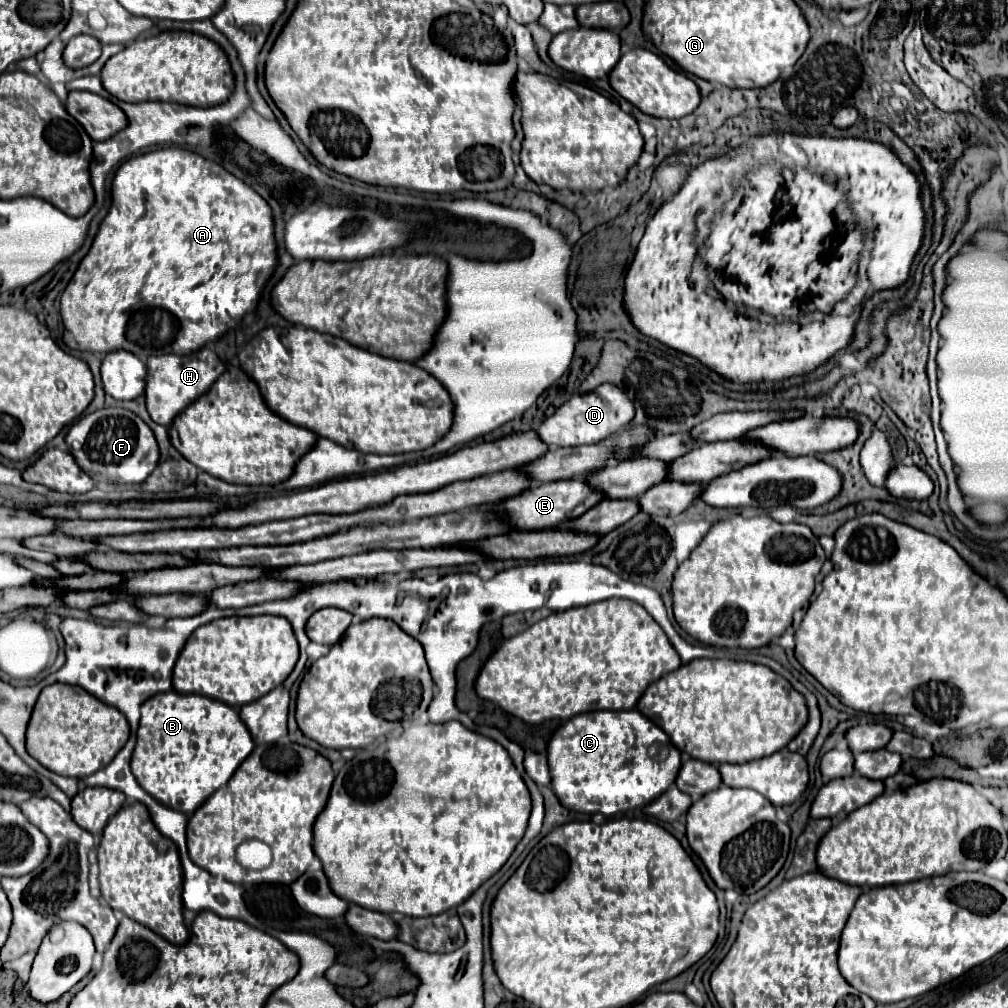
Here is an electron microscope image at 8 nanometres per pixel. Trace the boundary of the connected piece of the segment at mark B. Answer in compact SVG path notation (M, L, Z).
M170 690L142 704L132 774L138 784L162 804L192 814L218 788L226 786L252 748L252 736L232 706L210 700L208 696Z

